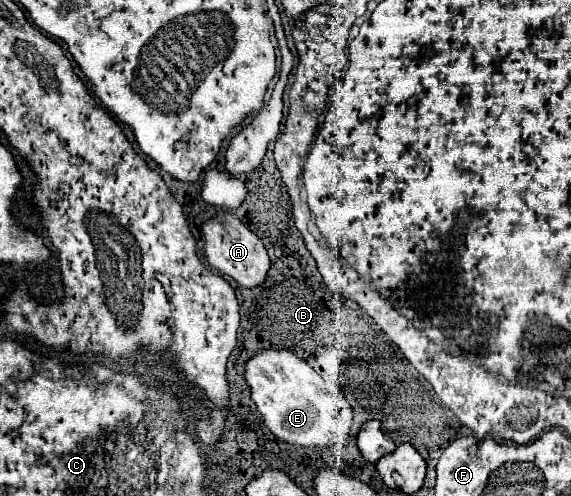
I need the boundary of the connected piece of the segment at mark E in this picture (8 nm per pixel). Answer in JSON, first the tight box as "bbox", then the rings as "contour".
{"bbox":[245,349,351,449],"contour":[[[261,349],[245,361],[245,379],[257,411],[275,437],[305,447],[337,445],[337,449],[343,449],[351,429],[351,407],[345,399],[341,399],[339,407],[327,395],[321,375],[305,359],[289,349]]]}

